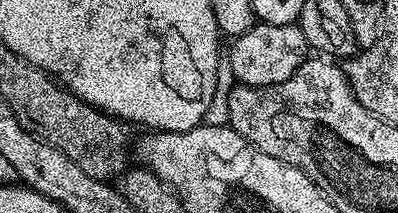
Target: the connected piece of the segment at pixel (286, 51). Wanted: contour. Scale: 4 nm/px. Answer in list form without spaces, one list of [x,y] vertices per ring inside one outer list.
[[[258,22],[246,34],[235,37],[231,41],[232,49],[227,49],[226,61],[233,70],[236,84],[245,84],[261,88],[274,86],[278,82],[286,82],[309,59],[310,49],[306,42],[306,34],[302,34],[299,23],[266,24]]]

